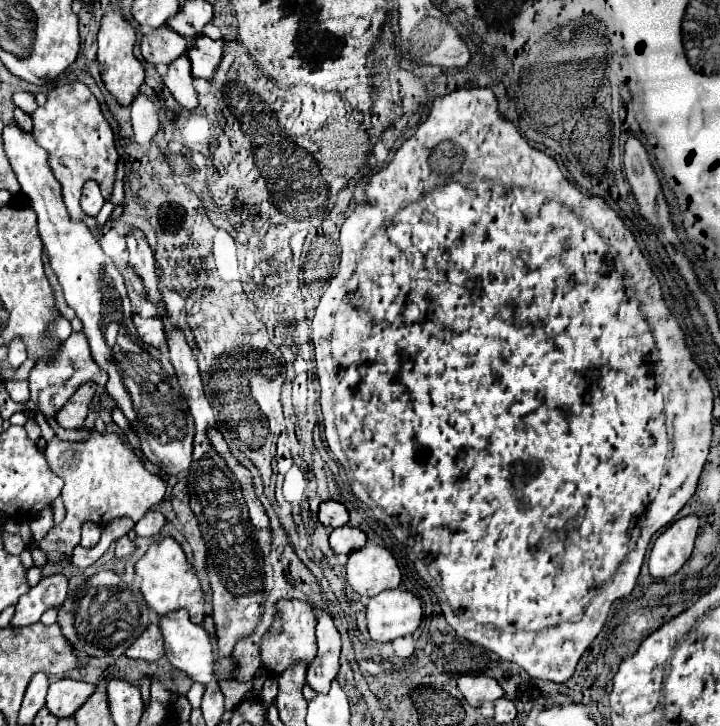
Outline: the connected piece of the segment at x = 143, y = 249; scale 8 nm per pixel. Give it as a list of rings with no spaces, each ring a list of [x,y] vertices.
[[[132,231],[126,237],[128,241],[128,265],[134,269],[136,277],[142,281],[144,297],[152,303],[160,303],[160,289],[158,289],[158,275],[156,275],[156,261],[154,253],[148,247],[146,237],[140,231]]]

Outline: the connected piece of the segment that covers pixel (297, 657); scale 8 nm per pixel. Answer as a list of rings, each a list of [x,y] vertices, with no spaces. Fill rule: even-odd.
[[[280,599],[276,603],[274,617],[282,619],[282,629],[280,629],[280,633],[270,633],[270,629],[268,629],[260,641],[260,657],[262,657],[264,669],[268,669],[274,675],[280,675],[284,669],[288,669],[290,665],[294,665],[298,661],[306,661],[310,665],[312,659],[316,657],[314,607],[306,601],[300,601],[300,599]]]

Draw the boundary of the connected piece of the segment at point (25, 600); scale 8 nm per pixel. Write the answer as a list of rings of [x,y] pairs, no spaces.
[[[52,575],[42,579],[24,597],[20,597],[14,617],[10,619],[10,627],[26,627],[40,621],[42,613],[50,607],[62,605],[66,595],[68,595],[68,579],[64,575]]]

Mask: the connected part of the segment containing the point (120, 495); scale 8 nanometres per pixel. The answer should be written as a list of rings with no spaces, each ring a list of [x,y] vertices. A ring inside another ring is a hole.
[[[92,431],[86,441],[62,441],[54,437],[48,443],[44,457],[48,459],[52,471],[64,481],[62,499],[66,505],[66,517],[60,525],[51,529],[39,545],[47,554],[59,552],[62,567],[70,565],[72,551],[80,545],[80,529],[86,521],[96,525],[108,525],[116,517],[130,517],[132,521],[138,521],[146,511],[160,503],[166,493],[166,483],[148,473],[134,451],[128,449],[114,433]]]

